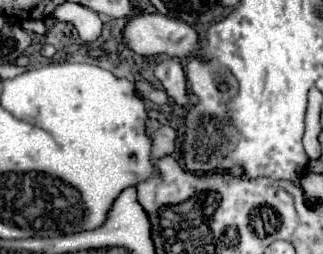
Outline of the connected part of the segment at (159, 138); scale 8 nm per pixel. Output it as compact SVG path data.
M163 126L161 130L155 132L153 136L153 156L155 158L165 158L173 154L177 148L177 134L171 126Z

